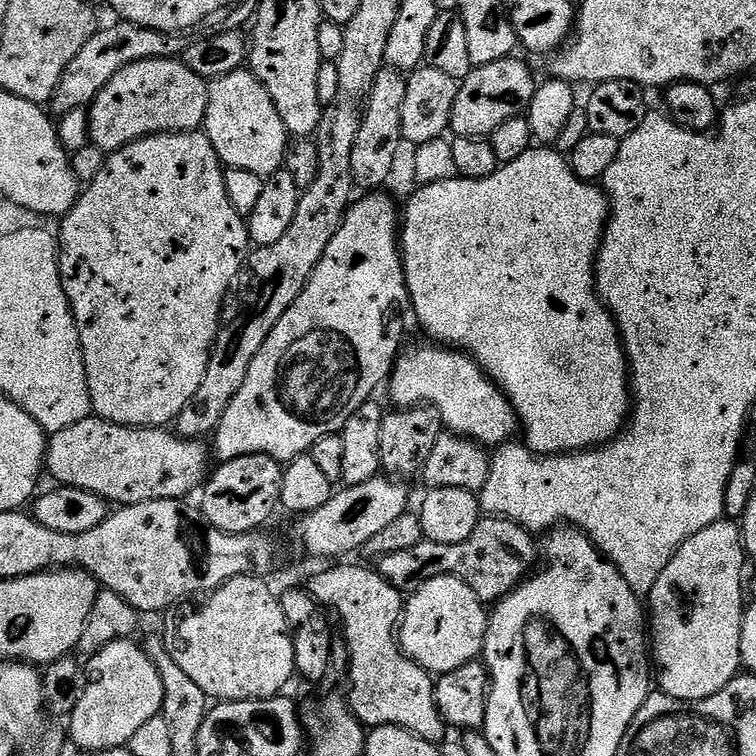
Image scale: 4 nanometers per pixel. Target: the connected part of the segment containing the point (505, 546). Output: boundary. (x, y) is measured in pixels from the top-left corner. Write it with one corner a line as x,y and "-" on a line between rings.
481,518
478,526
474,526
474,534
470,534
466,542
447,544
424,539
418,542
418,546
410,546
410,550
398,550
398,554
386,554
379,557
378,571
382,578
386,578
386,582
390,582
390,586
394,586
399,592
405,594
417,592
423,584
430,582
430,578
453,576
466,582
466,586
474,590
474,594
484,605
492,606
497,600
502,600
508,593
513,592
519,584
523,584
529,573
537,567
538,544
537,541
535,544
532,540
535,540
533,533
514,522
499,518

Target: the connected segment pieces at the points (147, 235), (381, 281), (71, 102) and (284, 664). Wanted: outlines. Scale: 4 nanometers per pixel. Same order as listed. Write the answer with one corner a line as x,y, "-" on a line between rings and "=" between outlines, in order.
203,131
160,132
156,136
147,136
111,153
105,159
102,170
98,170
96,177
87,181
73,208
59,221
62,290
66,290
66,298
78,326
92,410
102,420
120,424
123,428
164,428
175,421
176,415
188,405
190,398
194,398
198,386
202,386
212,346
222,327
220,311
224,308
224,299
227,298
232,283
235,280
237,283
238,277
243,273
250,255
248,226
245,217
240,216
234,206
230,206
224,170
210,138
=
384,190
369,191
367,194
361,195
364,196
361,200
359,197
349,207
338,234
334,234
334,238
330,238
330,246
326,246
326,254
322,254
314,274
302,290
302,294
298,294
298,298
290,306
290,310
286,310
286,314
282,314
278,326
274,326
274,330
270,330
270,338
266,338
262,350
258,350
258,358
254,358
254,362
250,362
250,374
246,374
246,382
242,382
242,390
238,390
234,402
230,402
226,414
222,414
222,422
216,427
214,433
214,441
216,440
214,452
215,455
216,452
220,455
221,461
233,460
239,456
249,456
257,452
263,456
287,462
311,453
314,442
318,442
318,438
326,438
343,432
350,414
354,414
354,410
358,410
358,406
373,399
377,395
376,387
380,383
383,385
391,377
394,361
402,351
400,343
404,340
404,327
407,326
408,320
410,324
412,299
408,296
408,283
404,277
404,262
400,251
402,212
398,204
396,208
395,202
386,193
387,191
=
115,23
109,28
101,27
97,30
90,42
86,42
86,46
74,58
74,62
66,66
50,101
53,113
63,114
79,108
88,108
94,102
94,98
98,98
106,82
110,82
110,78
118,74
118,70
139,60
174,60
183,57
184,51
193,42
193,37
187,32
159,32
139,28
137,24
=
236,576
232,580
228,580
221,588
217,588
215,592
207,597
208,600
201,608
188,608
183,612
183,607
173,606
167,609
164,620
164,632
162,631
162,639
164,648
170,654
170,658
174,658
174,662
178,662
178,666
182,666
182,670
186,670
186,674
190,674
190,678
194,678
194,682
198,682
198,686
202,686
202,690
213,701
227,702
229,700
268,700
271,696
279,696
285,691
284,688
291,682
292,676
297,675
296,663
294,662
294,646
292,645
292,633
288,631
286,626
286,618
282,614
282,606
280,605
279,595
264,585
265,581
258,576

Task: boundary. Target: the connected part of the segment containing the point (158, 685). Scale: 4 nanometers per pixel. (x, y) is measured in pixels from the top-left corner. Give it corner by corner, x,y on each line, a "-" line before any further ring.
131,639
114,642
87,661
82,698
78,698
78,706
74,706
67,724
73,742
88,752
123,749
144,723
161,715
164,707
162,678
143,647
132,643
136,642

